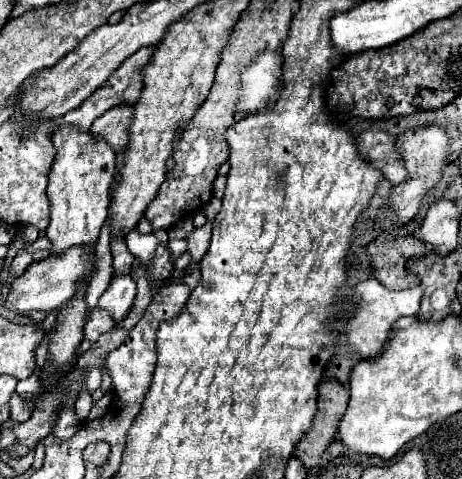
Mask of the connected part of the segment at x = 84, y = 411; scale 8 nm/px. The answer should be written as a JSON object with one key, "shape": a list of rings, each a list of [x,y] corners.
{"shape":[[[90,390],[88,392],[80,392],[78,402],[76,402],[76,414],[78,414],[78,418],[86,420],[90,408],[92,408],[92,394],[90,394]]]}

